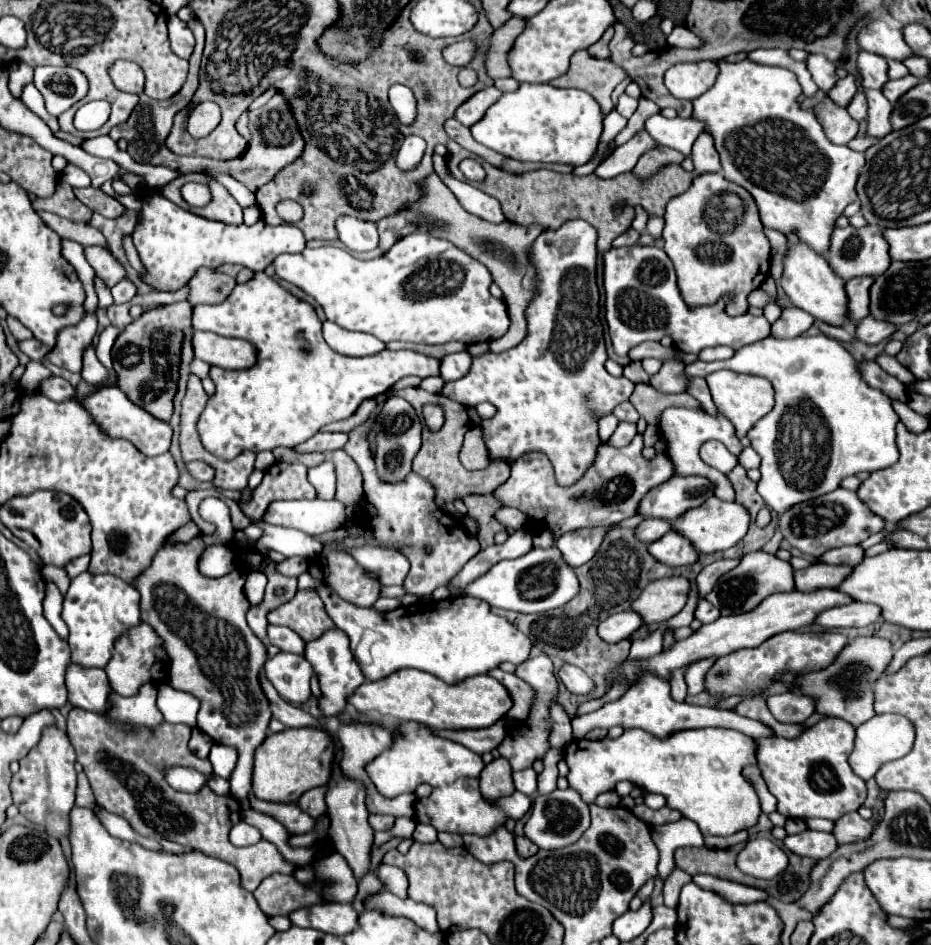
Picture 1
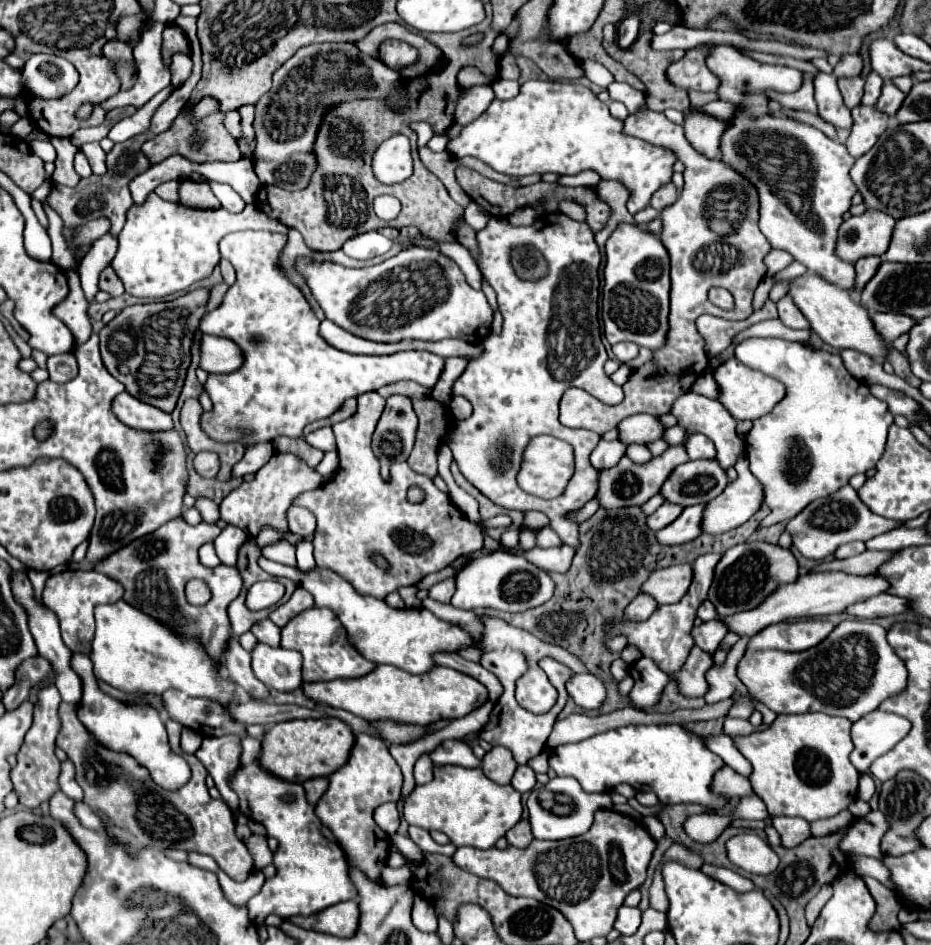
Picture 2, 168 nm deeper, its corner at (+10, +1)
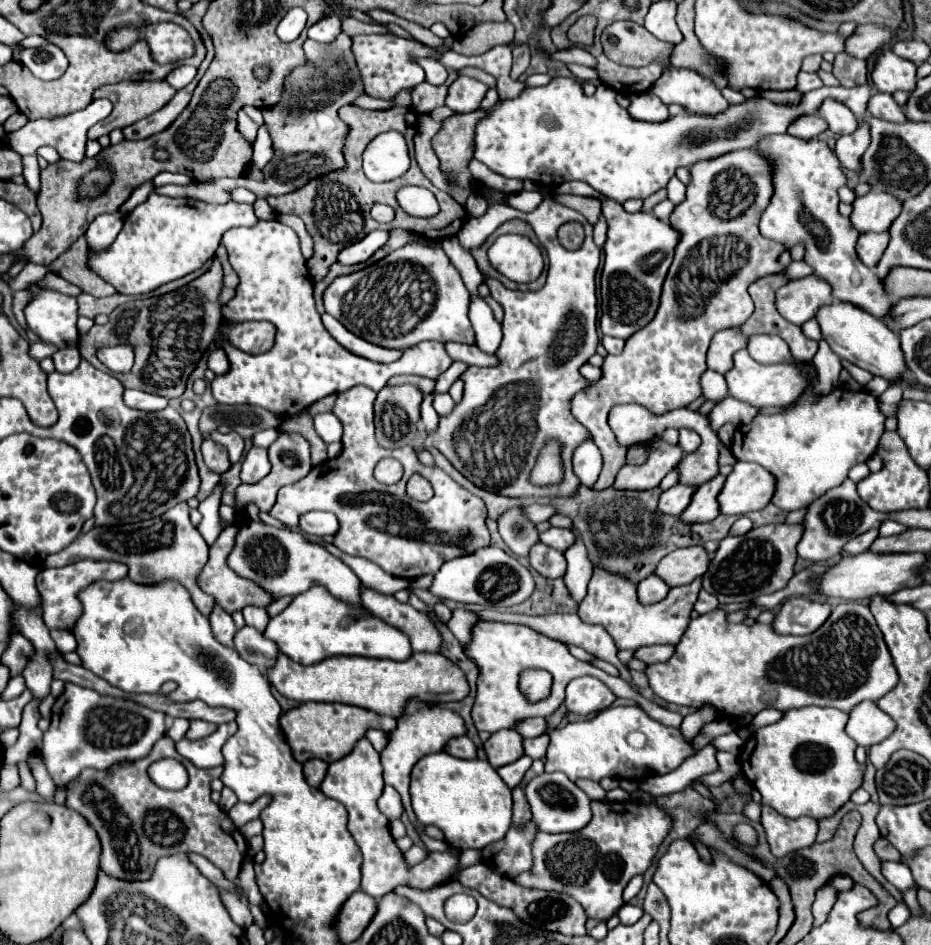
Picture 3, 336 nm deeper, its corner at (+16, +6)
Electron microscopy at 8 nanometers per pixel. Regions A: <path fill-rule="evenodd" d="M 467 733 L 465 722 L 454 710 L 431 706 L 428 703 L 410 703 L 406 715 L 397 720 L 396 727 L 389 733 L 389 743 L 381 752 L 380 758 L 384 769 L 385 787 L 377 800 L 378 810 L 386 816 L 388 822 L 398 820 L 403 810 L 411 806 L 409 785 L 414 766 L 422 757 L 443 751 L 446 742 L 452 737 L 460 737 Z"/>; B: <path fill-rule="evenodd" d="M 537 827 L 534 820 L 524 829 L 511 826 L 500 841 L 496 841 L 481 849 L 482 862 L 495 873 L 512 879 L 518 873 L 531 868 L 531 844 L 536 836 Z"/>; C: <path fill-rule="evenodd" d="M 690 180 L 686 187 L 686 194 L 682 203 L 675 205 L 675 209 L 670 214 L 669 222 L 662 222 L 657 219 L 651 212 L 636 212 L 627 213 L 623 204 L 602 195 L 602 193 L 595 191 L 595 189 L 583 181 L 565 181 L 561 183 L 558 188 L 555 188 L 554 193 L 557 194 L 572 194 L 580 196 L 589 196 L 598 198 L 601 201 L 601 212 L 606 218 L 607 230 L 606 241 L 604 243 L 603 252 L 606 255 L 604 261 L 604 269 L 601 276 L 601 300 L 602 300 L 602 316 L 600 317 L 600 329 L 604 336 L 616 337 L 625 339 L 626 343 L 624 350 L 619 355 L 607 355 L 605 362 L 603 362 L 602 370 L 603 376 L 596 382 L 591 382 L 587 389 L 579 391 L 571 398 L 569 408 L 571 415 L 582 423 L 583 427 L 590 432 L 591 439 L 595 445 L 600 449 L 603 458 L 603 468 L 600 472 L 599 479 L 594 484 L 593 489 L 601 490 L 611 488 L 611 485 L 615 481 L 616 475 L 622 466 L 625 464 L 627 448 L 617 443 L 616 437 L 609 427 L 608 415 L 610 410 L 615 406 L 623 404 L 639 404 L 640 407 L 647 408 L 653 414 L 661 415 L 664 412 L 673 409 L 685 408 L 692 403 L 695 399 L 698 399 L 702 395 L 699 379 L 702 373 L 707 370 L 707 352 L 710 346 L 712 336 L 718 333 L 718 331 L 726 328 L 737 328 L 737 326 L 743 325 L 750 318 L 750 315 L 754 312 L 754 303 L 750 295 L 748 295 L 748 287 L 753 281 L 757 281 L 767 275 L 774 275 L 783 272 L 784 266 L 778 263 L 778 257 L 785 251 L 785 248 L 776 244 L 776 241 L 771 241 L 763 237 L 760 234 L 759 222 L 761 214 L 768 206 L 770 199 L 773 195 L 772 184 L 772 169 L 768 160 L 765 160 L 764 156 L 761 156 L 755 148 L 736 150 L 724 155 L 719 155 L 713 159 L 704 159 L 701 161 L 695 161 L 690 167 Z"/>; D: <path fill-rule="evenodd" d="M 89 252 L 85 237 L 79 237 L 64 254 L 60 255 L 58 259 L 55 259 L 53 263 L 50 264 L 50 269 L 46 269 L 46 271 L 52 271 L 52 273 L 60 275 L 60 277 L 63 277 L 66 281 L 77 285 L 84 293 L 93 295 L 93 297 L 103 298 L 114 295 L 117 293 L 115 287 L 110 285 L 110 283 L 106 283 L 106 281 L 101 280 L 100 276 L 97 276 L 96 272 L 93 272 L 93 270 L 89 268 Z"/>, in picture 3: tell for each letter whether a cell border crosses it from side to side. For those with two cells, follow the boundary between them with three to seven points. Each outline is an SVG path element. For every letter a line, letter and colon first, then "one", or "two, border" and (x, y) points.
A: two, border (385, 784), (389, 784), (396, 791), (404, 808)
B: one
C: two, border (669, 222), (678, 233), (678, 237), (662, 284), (655, 315), (652, 320), (626, 340)
D: one

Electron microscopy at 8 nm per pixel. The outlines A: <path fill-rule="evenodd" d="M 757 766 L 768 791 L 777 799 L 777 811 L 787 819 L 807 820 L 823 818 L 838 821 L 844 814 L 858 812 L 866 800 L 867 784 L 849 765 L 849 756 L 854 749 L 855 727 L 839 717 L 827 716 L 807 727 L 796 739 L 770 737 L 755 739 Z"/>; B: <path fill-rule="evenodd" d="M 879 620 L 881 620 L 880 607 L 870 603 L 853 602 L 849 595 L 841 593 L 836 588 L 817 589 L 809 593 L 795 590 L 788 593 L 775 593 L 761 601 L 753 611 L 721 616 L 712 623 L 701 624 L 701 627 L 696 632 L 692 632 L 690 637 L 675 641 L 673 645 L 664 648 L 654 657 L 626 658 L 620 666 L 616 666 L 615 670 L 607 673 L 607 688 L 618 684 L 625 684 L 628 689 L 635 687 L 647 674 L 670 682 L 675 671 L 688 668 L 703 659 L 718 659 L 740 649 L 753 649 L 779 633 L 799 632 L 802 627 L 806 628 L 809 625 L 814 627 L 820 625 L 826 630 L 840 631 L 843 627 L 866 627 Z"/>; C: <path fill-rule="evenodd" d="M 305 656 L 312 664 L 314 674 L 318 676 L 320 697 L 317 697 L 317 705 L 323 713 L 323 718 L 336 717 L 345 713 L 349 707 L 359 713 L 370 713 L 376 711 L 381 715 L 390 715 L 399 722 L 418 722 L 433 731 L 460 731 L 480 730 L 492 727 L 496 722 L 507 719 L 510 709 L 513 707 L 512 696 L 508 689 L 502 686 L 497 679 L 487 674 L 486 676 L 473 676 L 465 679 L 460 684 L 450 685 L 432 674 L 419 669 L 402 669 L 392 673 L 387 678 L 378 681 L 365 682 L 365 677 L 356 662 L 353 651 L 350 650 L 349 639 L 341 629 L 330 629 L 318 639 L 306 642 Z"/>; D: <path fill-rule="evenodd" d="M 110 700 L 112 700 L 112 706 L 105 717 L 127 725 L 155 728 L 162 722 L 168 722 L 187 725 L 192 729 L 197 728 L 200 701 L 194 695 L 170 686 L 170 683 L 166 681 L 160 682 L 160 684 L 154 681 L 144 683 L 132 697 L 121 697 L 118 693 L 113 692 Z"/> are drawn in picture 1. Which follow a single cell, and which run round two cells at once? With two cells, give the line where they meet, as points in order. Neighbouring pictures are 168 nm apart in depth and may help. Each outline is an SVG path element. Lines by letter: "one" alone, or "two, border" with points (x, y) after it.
A: one
B: two, border (852, 602), (826, 608), (813, 619), (813, 624)
C: two, border (364, 682), (347, 698), (348, 707)
D: two, border (159, 684), (156, 688), (156, 705), (164, 721)

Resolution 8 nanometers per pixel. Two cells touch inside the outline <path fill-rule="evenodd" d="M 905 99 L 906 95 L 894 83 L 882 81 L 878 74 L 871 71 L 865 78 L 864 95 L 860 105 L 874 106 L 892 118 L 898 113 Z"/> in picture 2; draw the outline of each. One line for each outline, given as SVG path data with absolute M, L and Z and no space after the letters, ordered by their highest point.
M873 71L869 72L865 78L864 95L862 95L860 105L876 107L878 98L881 96L882 85L882 78Z
M883 81L881 96L878 98L875 108L892 118L898 113L905 99L906 95L894 83L891 81Z

